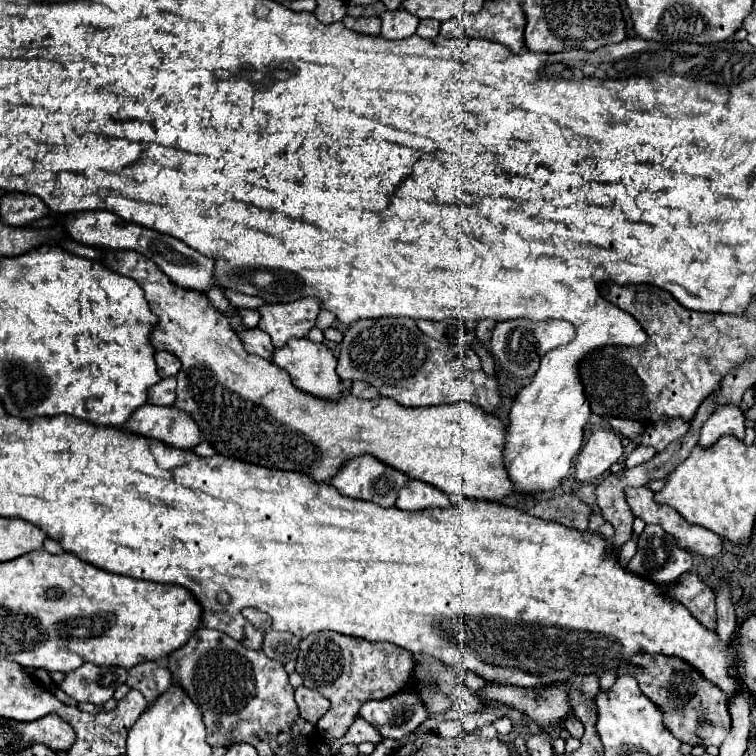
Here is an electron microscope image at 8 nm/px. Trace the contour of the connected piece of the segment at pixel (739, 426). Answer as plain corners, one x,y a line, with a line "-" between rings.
722,405
714,411
714,415
702,425
698,445
708,449
712,447
722,435
734,435
744,439
746,435
746,419
744,413
734,405

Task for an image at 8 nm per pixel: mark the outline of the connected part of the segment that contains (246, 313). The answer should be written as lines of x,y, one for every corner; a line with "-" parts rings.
240,309
238,313
240,313
242,323
246,327
258,327
258,323
260,323
260,311
258,309

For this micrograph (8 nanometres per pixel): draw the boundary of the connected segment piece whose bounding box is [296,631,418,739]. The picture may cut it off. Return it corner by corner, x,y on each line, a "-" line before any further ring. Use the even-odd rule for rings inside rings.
332,631
312,633
300,641
300,655
296,661
296,671
304,679
304,687
320,691
328,701
330,709
318,721
318,733
326,739
340,739
352,725
358,709
368,699
388,699
404,689
418,685
416,659
410,651
396,647
394,643
378,641
370,643
366,639
348,637

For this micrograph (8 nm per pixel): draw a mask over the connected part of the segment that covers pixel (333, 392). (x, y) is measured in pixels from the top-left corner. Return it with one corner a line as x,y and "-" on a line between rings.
306,337
304,339
290,339
290,343
286,347
274,351
272,363
286,369
292,379
292,385
296,385
296,389
300,389
312,397
330,399
330,401
338,401
342,397
342,381
336,375
336,357
322,343
312,343

